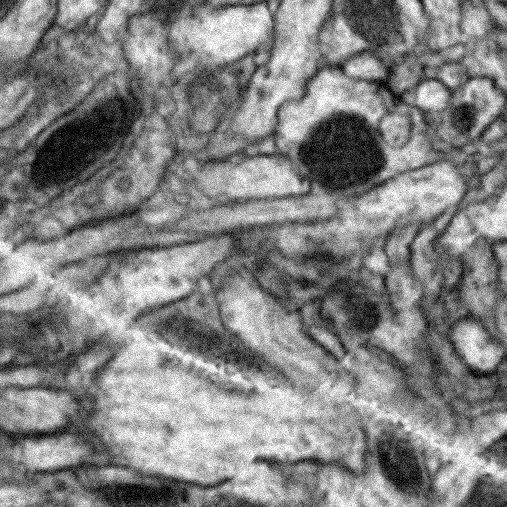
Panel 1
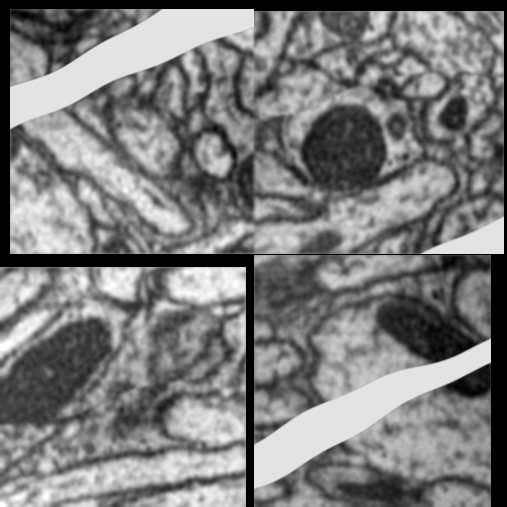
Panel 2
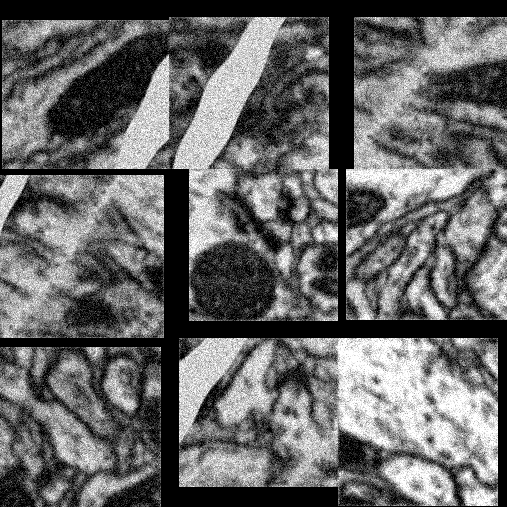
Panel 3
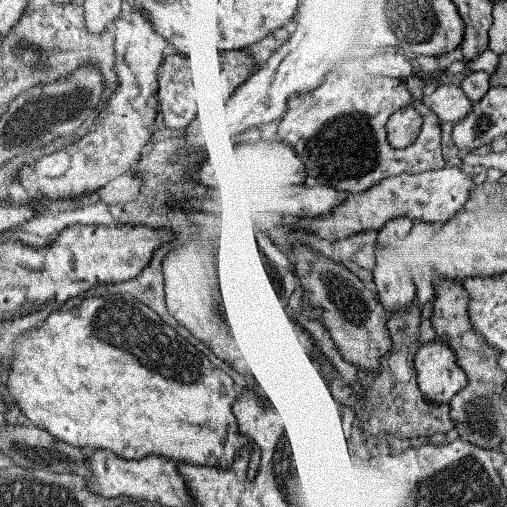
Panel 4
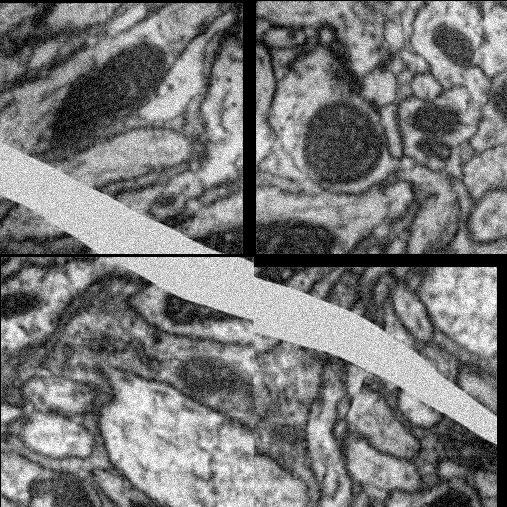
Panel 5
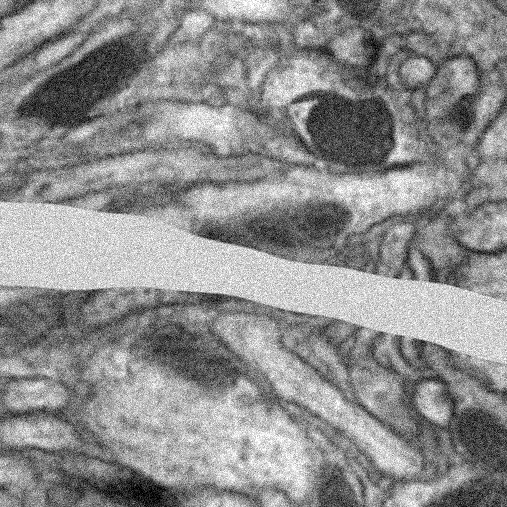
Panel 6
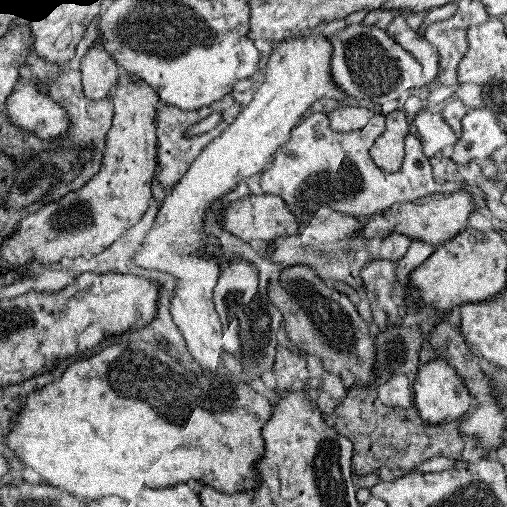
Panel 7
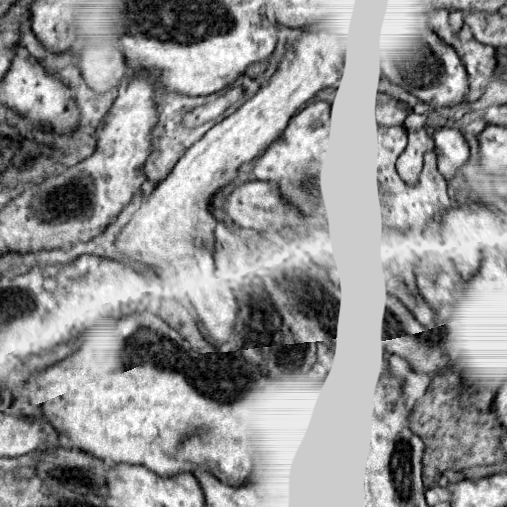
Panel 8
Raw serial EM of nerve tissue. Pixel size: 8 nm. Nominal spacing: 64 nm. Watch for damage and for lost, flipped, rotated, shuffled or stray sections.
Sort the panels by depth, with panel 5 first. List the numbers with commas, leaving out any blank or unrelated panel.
5, 3, 6, 2, 1, 4, 7, 8

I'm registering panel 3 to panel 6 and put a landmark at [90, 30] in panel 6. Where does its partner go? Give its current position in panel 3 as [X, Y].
[114, 30]

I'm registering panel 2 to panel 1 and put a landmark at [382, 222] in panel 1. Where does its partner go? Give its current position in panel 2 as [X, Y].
[378, 221]

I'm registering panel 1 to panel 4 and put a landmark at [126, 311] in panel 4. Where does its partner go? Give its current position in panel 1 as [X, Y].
[179, 330]

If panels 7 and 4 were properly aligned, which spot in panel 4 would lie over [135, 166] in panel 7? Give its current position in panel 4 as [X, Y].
[133, 114]

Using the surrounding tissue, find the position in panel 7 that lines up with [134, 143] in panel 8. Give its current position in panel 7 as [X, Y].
[135, 159]

